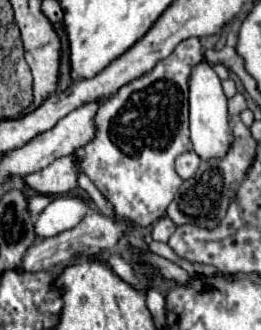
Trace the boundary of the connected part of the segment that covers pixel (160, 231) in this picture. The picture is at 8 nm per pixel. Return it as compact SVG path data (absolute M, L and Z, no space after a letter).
M165 215L165 217L161 217L155 225L153 225L153 239L155 241L163 241L163 243L167 243L169 241L169 237L173 235L173 231L175 231L175 223Z

